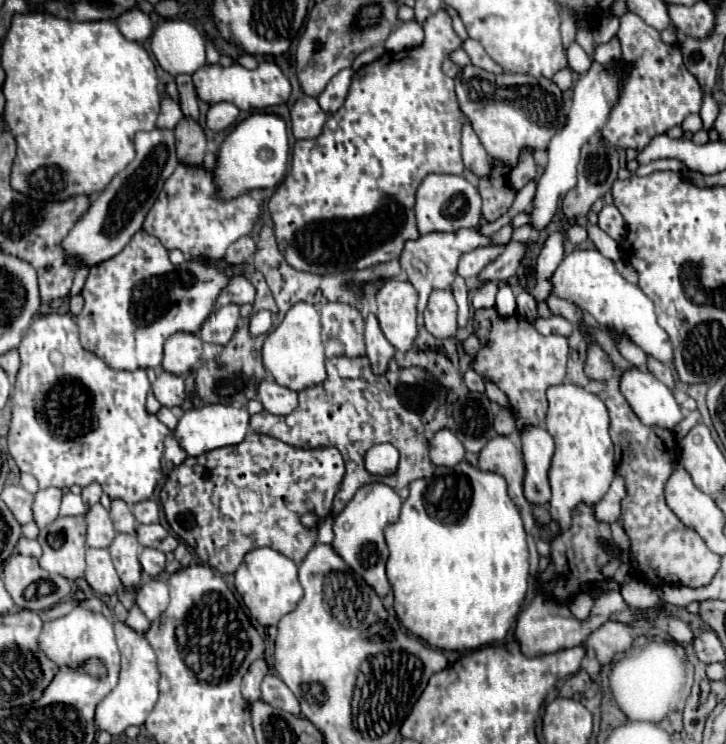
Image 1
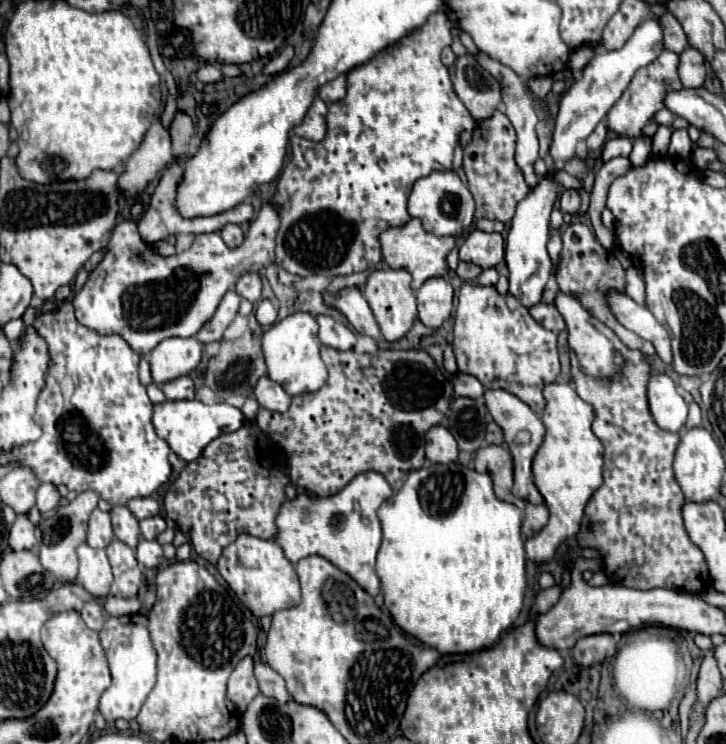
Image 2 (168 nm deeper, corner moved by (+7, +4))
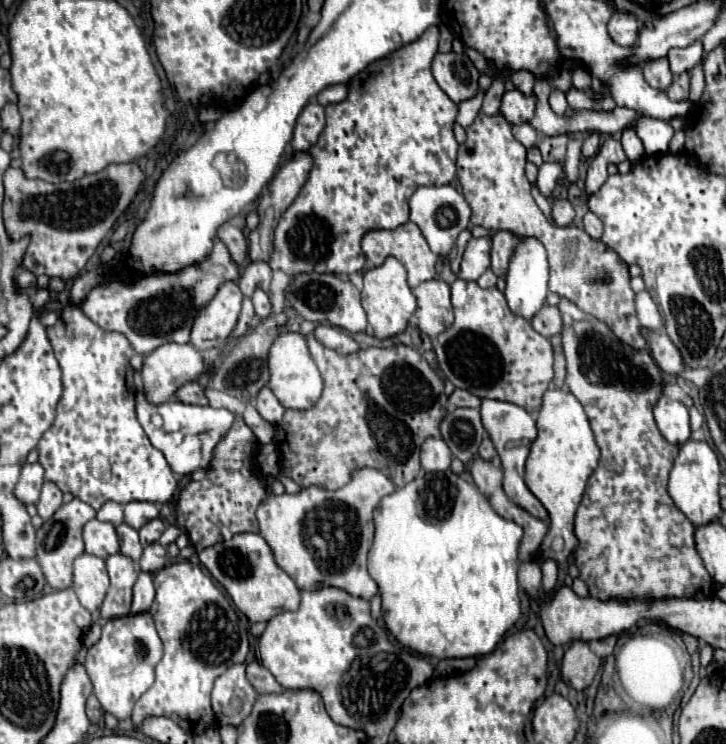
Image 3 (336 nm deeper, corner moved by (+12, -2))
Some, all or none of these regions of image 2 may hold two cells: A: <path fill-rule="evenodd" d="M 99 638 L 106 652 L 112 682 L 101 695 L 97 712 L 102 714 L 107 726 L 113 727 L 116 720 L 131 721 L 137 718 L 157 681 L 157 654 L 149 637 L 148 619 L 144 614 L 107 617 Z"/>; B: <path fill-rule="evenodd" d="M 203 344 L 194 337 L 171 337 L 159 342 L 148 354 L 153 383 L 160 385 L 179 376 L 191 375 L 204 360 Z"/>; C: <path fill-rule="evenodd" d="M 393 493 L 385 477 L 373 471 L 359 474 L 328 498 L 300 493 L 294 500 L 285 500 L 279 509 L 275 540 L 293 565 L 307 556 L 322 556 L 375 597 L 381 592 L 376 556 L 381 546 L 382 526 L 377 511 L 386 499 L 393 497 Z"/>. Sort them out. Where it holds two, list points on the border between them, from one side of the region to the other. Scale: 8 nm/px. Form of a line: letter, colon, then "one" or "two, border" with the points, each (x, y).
A: one
B: one
C: one

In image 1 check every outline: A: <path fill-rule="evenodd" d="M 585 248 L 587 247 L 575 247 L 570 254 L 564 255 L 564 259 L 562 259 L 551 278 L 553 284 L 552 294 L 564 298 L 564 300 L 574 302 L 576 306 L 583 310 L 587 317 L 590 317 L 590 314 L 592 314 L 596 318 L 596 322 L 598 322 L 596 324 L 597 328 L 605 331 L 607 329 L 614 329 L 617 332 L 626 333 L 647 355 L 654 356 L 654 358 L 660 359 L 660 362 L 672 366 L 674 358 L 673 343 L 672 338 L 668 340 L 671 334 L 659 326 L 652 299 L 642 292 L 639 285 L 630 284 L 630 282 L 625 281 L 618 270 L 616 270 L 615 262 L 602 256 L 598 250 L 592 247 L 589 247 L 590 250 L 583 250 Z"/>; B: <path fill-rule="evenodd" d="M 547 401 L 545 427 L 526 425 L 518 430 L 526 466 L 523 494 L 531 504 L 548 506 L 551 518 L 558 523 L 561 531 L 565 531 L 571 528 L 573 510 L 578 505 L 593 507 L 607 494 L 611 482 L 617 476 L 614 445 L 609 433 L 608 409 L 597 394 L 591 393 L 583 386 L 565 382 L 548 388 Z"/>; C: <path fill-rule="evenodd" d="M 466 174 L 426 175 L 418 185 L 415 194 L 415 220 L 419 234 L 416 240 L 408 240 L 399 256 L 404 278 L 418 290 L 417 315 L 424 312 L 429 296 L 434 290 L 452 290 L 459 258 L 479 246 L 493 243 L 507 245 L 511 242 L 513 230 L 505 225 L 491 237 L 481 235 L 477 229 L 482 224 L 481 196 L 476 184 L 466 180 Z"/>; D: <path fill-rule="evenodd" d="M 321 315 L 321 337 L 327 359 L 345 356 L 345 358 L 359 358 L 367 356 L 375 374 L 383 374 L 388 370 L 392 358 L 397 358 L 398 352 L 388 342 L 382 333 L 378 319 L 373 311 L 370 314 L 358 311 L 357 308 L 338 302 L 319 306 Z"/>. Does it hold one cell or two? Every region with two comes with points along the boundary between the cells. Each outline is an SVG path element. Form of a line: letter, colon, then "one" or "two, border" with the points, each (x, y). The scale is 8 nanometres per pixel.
A: one
B: two, border (545, 426), (554, 443), (554, 451), (547, 472), (550, 488), (548, 505)
C: two, border (476, 228), (460, 228), (449, 232), (429, 231), (421, 234)
D: two, border (364, 314), (364, 334), (365, 354)

